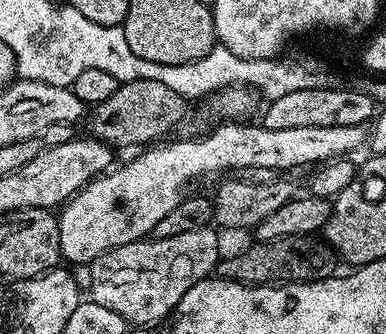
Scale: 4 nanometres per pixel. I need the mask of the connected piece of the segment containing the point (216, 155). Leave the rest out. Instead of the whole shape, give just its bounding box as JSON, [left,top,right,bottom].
[58,123,369,266]

